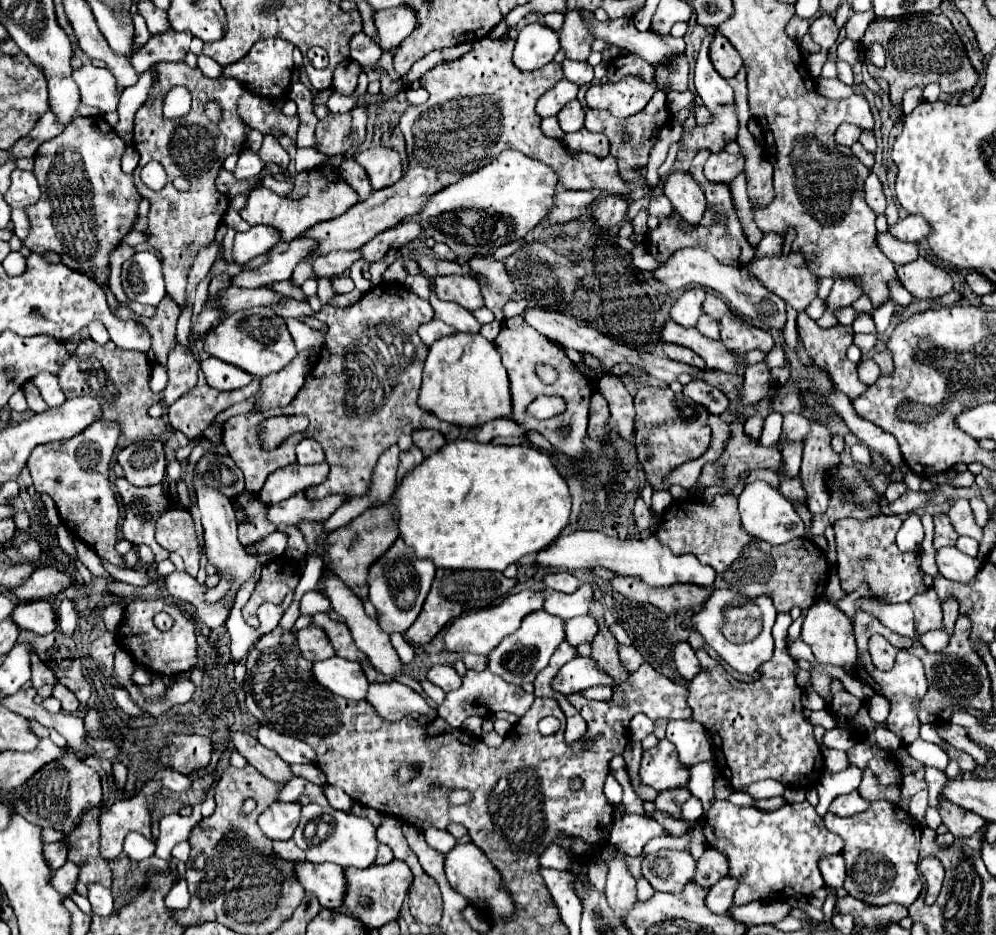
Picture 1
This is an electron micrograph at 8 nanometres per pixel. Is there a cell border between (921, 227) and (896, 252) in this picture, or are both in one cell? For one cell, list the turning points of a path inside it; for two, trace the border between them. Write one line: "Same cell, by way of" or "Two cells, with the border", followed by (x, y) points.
Two cells, with the border (886, 233), (888, 235), (894, 236), (895, 238), (897, 238), (897, 240), (914, 242), (917, 244)

